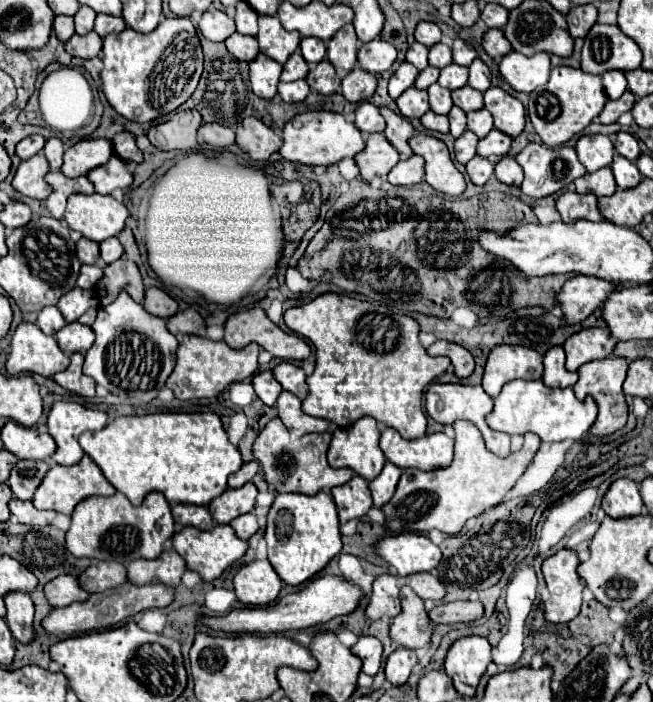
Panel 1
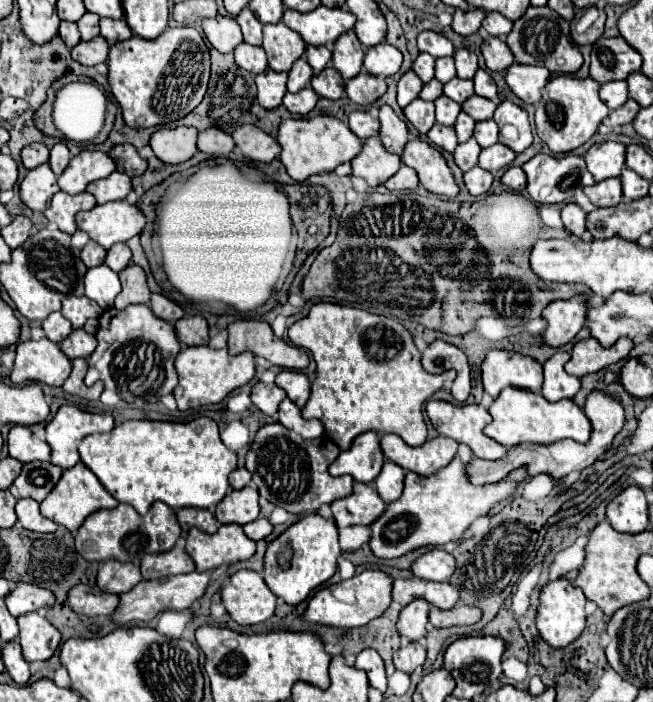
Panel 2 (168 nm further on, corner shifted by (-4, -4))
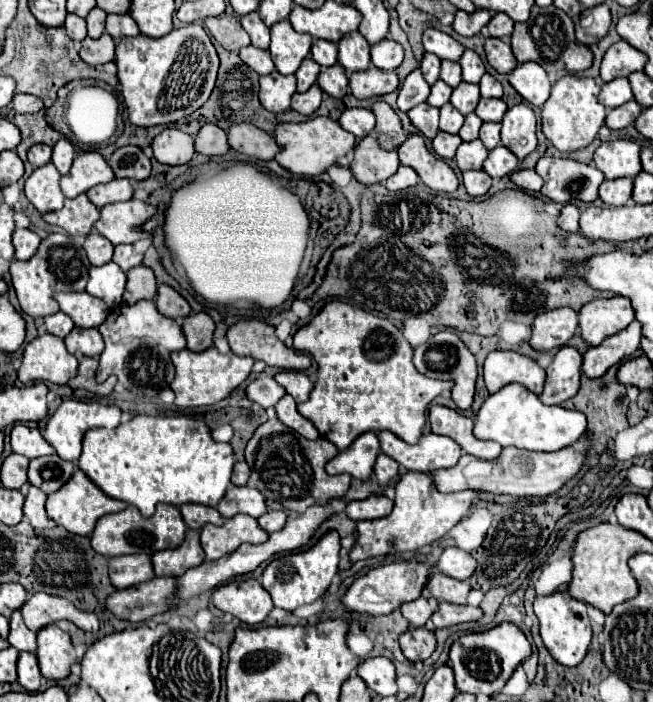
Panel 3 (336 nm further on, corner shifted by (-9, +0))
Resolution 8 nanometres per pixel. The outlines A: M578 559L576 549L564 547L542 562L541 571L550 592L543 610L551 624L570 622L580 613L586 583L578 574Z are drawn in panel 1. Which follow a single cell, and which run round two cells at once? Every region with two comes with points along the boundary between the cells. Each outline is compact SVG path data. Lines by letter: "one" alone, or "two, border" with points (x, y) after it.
A: one

